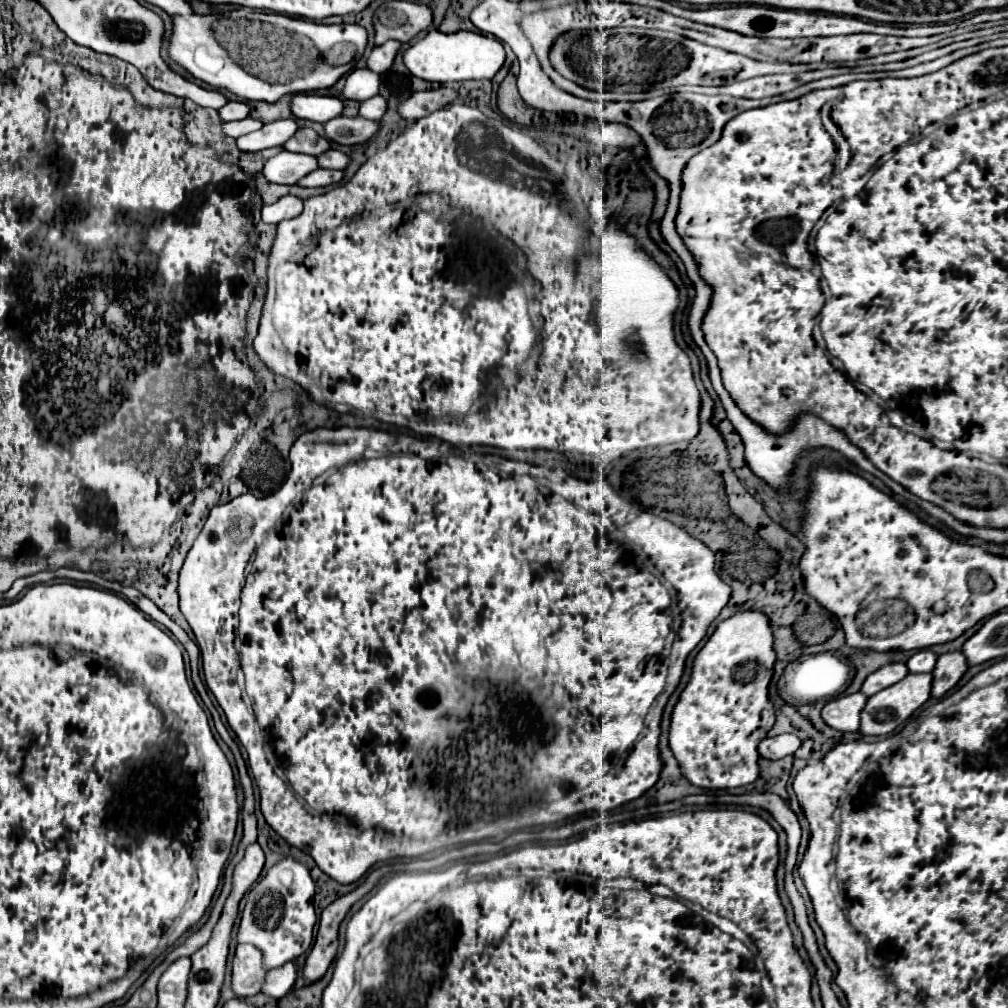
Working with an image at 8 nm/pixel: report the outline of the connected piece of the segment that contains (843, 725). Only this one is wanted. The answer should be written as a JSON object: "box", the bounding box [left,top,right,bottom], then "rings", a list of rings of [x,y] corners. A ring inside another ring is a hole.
{"box":[822,692,868,732],"rings":[[[862,692],[838,696],[828,702],[822,710],[822,718],[828,726],[840,732],[858,732],[860,730],[860,712],[864,710],[868,696]]]}

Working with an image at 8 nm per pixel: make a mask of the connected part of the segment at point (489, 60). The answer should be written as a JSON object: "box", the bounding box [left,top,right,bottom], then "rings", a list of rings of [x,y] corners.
{"box":[404,30,504,82],"rings":[[[430,30],[424,38],[420,38],[414,46],[404,52],[406,68],[428,82],[462,82],[462,80],[492,80],[494,74],[504,64],[504,46],[492,38],[478,32],[454,32],[444,34],[438,30]]]}

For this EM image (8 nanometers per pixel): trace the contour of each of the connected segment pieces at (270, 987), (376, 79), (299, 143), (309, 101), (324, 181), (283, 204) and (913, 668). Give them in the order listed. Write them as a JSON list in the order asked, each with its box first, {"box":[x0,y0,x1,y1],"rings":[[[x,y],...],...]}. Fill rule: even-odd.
[{"box":[262,962,298,998],"rings":[[[286,962],[284,966],[274,968],[274,970],[268,972],[262,992],[268,994],[268,996],[272,996],[272,998],[282,998],[294,986],[296,978],[298,978],[296,964],[294,962]]]},{"box":[344,68,380,102],"rings":[[[356,68],[346,78],[344,98],[364,102],[364,100],[376,96],[378,88],[380,88],[380,74],[370,72],[368,68]]]},{"box":[284,128,330,156],"rings":[[[300,128],[292,140],[284,144],[288,152],[300,152],[300,154],[310,154],[310,156],[320,156],[326,150],[330,150],[330,142],[324,136],[318,136],[312,128]]]},{"box":[292,94,344,122],"rings":[[[298,94],[292,98],[292,112],[296,118],[308,118],[312,122],[328,122],[336,116],[342,116],[344,102],[334,96],[320,94]]]},{"box":[300,168,344,188],"rings":[[[318,168],[318,172],[312,172],[312,174],[304,176],[304,180],[300,180],[300,186],[320,188],[320,186],[338,184],[342,178],[344,178],[342,170],[324,170],[324,168]]]},{"box":[262,196,304,224],"rings":[[[282,196],[276,204],[262,208],[262,222],[278,224],[288,218],[296,218],[304,208],[304,200],[298,196]]]},{"box":[906,650,938,672],"rings":[[[920,650],[906,662],[906,666],[910,672],[932,672],[936,666],[936,660],[938,660],[938,656],[934,652]]]}]

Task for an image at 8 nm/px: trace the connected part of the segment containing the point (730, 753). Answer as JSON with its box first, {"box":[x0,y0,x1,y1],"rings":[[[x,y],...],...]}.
{"box":[670,612,776,790],"rings":[[[740,612],[730,616],[728,620],[720,622],[706,646],[698,652],[692,676],[672,712],[670,724],[670,750],[676,758],[684,778],[708,790],[722,790],[722,788],[738,788],[748,786],[760,776],[758,766],[758,744],[766,738],[768,730],[776,722],[774,702],[768,694],[768,684],[774,676],[776,652],[774,652],[774,638],[772,638],[772,624],[764,612]]]}

